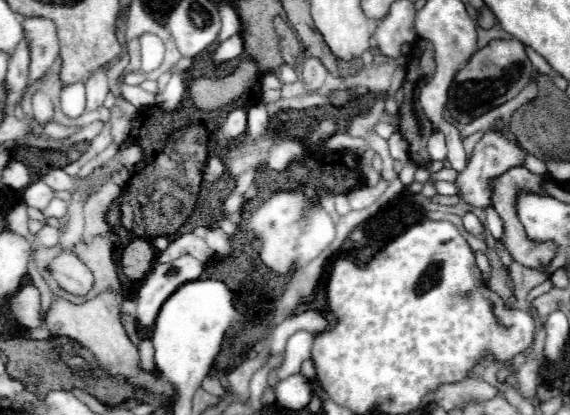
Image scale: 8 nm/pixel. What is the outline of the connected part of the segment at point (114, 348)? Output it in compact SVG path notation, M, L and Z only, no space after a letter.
M108 288L108 290L100 292L98 296L82 302L82 304L74 304L66 298L54 296L44 322L46 322L50 332L54 332L58 336L74 338L82 346L86 346L90 352L94 352L100 366L106 368L110 374L130 378L136 386L142 386L150 392L164 394L164 396L174 396L174 388L170 384L166 384L158 374L148 374L148 372L140 370L140 366L138 366L138 348L130 342L128 334L124 332L124 326L120 324L120 302L118 302L118 292L116 290Z

